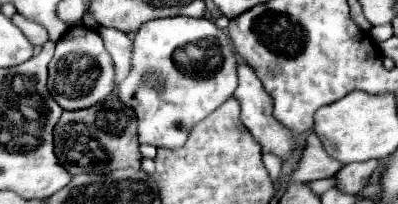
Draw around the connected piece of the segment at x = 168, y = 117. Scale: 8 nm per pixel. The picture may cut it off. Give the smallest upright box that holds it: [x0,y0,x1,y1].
[118,16,236,150]

